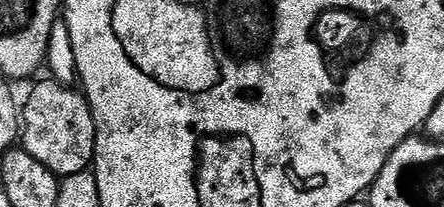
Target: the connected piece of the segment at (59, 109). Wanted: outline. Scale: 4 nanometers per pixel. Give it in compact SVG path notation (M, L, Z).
M56 81L48 82L34 82L29 100L23 103L23 110L19 115L20 146L31 153L31 157L35 157L39 165L51 169L51 173L58 177L88 171L92 168L93 156L97 153L97 130L89 101L80 90L72 86Z

